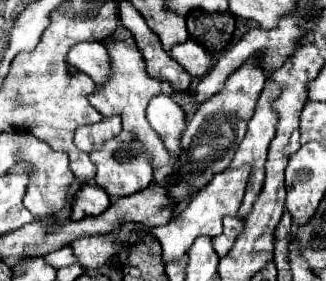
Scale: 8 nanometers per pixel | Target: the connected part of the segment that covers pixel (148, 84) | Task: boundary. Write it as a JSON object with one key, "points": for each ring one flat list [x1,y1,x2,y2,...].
{"points":[[114,41,106,45,110,57,112,57,112,69,114,73,110,75,110,79,104,83,104,87,100,87,94,95,90,95,90,103,92,107,96,107,104,117,112,117,112,115,120,115,122,117,122,125,128,133,132,133,134,139,138,139,140,143,144,143,144,147,148,147,148,155,152,159,152,169,158,171,162,167,170,167,176,165,176,159,168,155,164,143,158,139,156,131,152,131,148,119,146,119,146,107,148,107,148,99,152,99,152,95,160,95,160,81,152,79,150,75,146,75,146,67,144,67,144,59,140,55,140,51,136,47,128,47,124,41]]}

